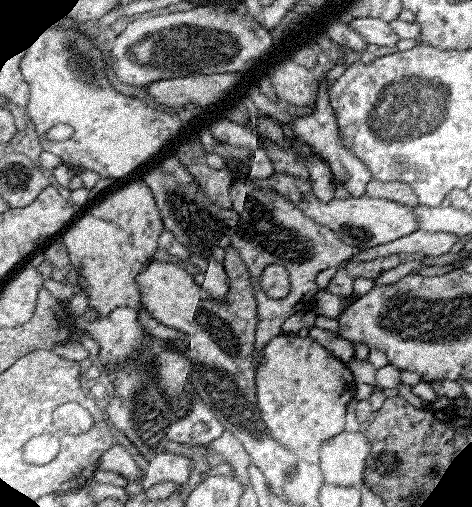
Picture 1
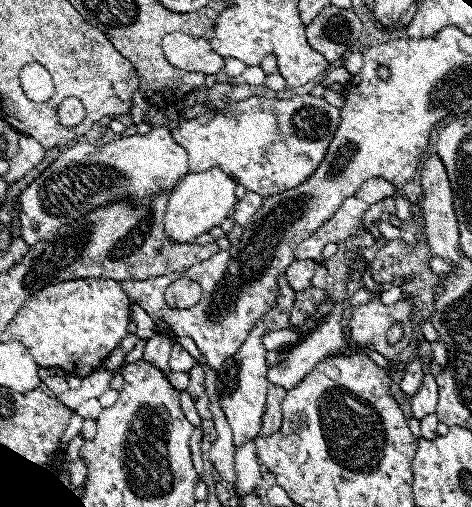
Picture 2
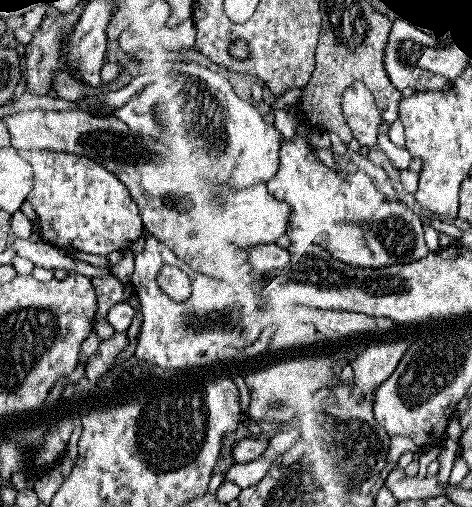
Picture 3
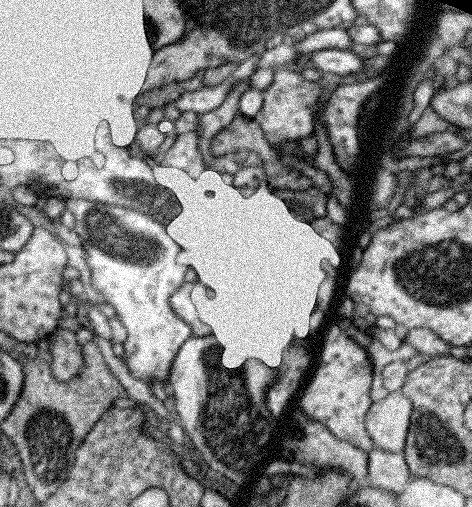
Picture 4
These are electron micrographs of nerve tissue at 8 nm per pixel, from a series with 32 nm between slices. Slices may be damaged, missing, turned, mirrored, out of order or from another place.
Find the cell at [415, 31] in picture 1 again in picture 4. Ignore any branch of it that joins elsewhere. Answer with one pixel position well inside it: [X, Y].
[361, 35]

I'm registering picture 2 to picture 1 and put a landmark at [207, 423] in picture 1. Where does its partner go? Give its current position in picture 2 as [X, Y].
[39, 230]

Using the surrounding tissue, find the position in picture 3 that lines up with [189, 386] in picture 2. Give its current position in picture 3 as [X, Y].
[102, 341]

